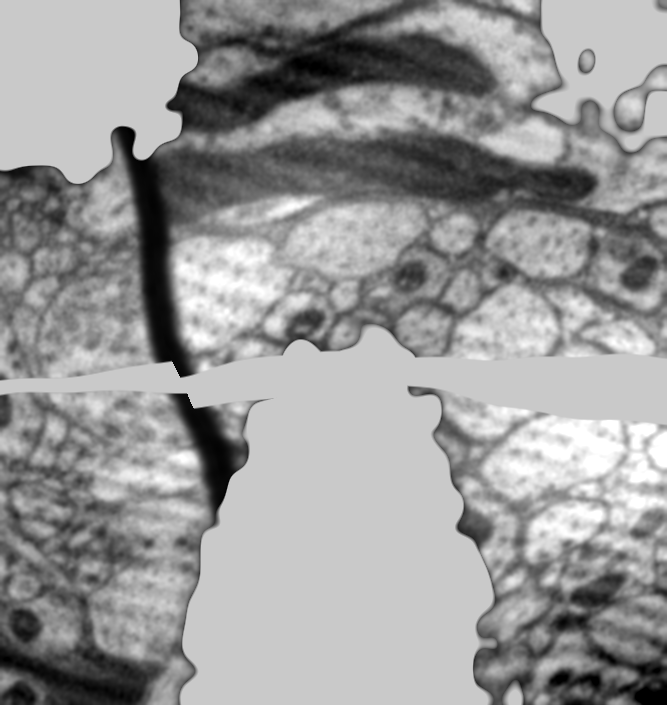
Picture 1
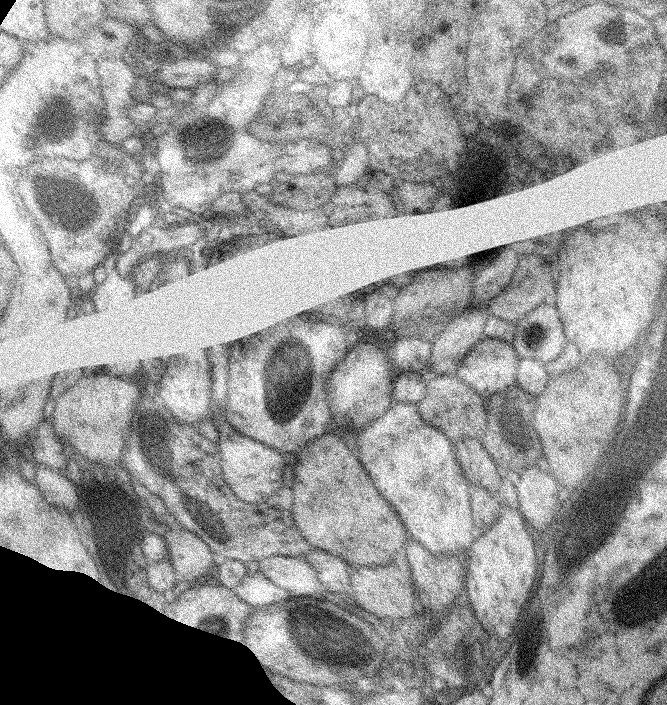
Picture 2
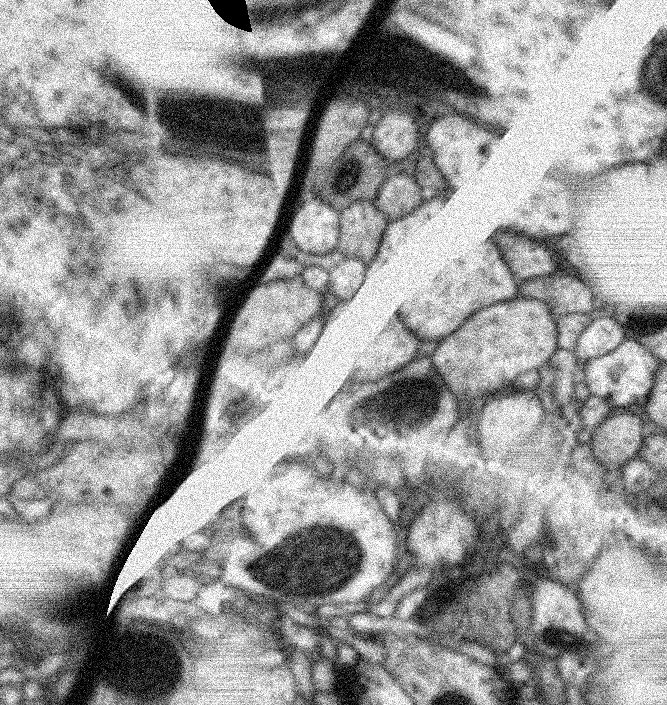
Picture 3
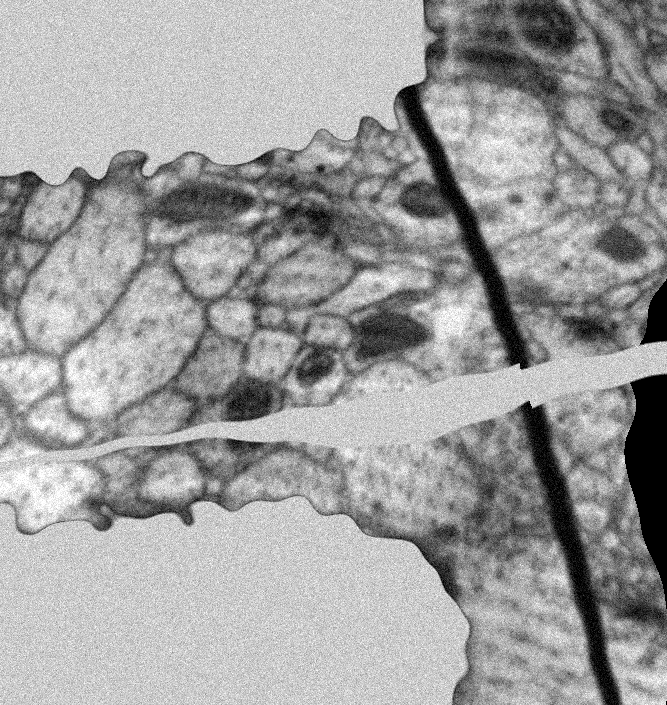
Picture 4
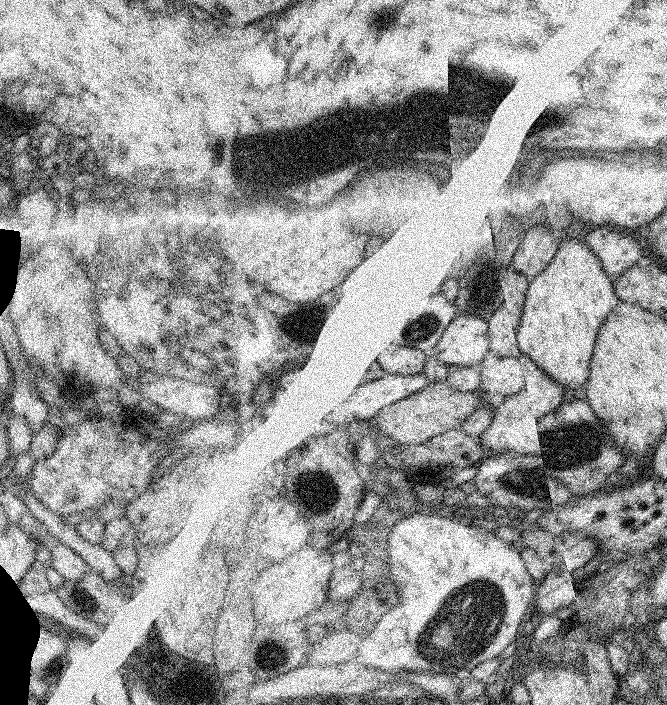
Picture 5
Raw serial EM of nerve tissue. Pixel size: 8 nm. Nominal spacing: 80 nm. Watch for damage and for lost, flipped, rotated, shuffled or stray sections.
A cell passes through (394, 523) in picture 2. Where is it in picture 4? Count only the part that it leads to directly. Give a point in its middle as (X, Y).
(80, 275)

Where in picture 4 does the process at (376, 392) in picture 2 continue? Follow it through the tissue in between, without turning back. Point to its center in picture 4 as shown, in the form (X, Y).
(209, 261)

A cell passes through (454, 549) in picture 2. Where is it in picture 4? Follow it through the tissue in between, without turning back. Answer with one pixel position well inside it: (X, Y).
(130, 353)

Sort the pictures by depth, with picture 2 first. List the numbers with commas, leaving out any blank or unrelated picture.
2, 1, 3, 5, 4

